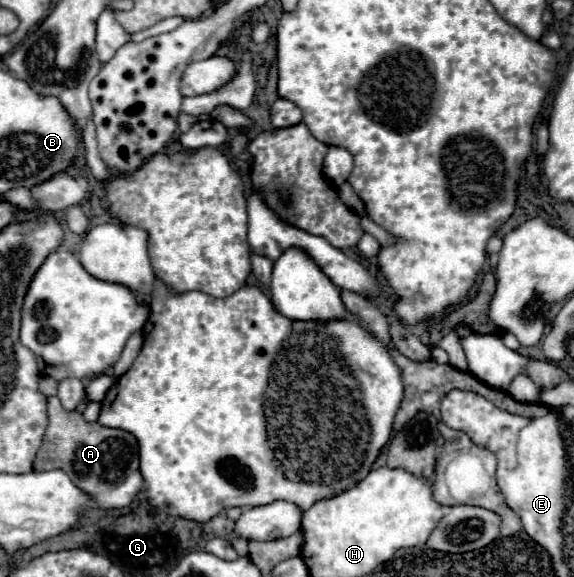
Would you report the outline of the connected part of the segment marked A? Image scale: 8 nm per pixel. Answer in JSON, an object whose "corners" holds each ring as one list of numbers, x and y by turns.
{"corners":[[49,397,47,411,49,427,33,463,33,471,65,471,69,479,97,503,99,509,127,507,143,485,135,437,131,433,127,435,127,431,123,429,109,429,99,423,85,421,79,411,63,409,57,397]]}

